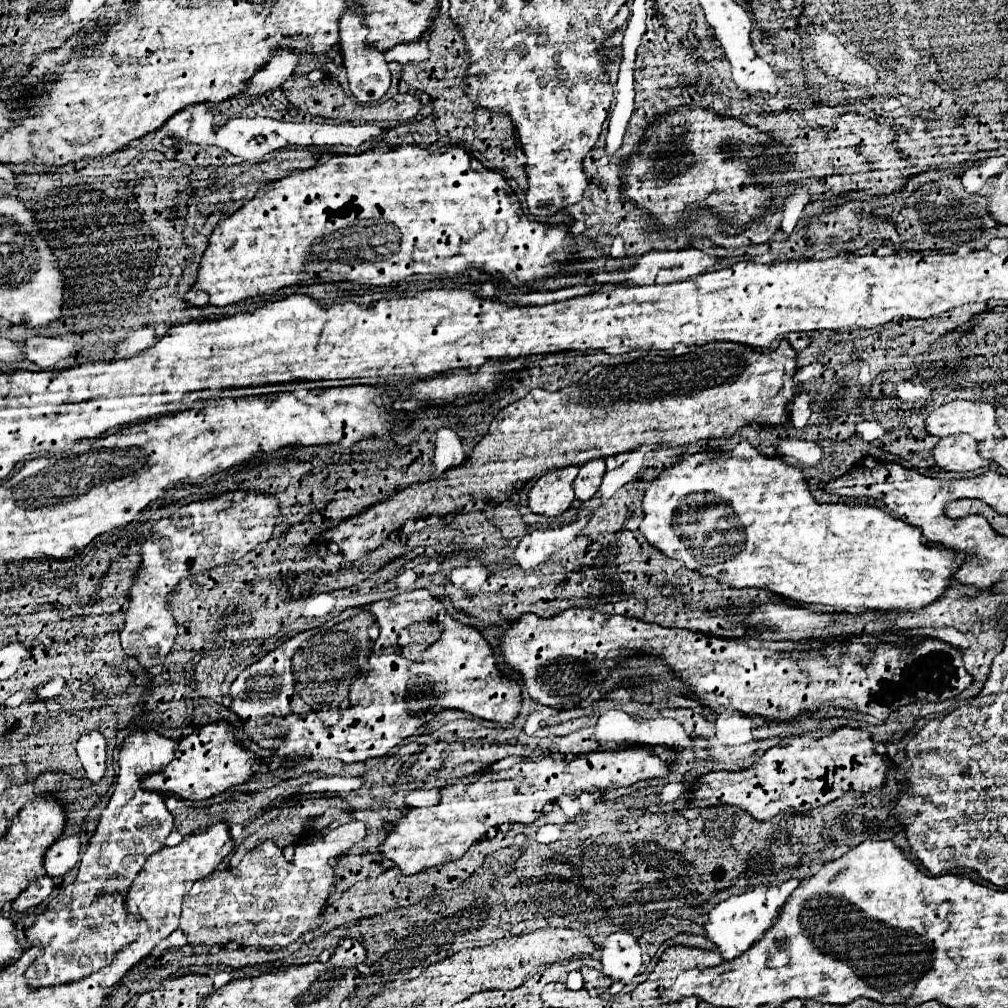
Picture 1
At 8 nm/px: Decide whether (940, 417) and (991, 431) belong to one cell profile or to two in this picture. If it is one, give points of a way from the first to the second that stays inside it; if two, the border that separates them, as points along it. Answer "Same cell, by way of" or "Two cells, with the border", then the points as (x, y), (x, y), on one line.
Same cell, by way of (965, 414)

